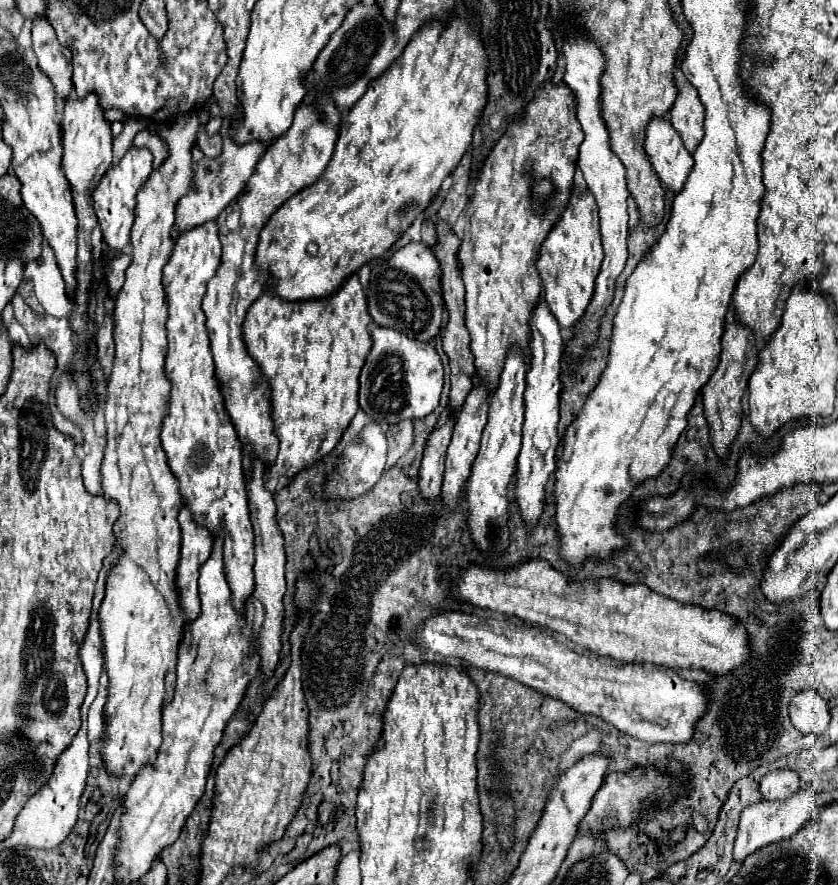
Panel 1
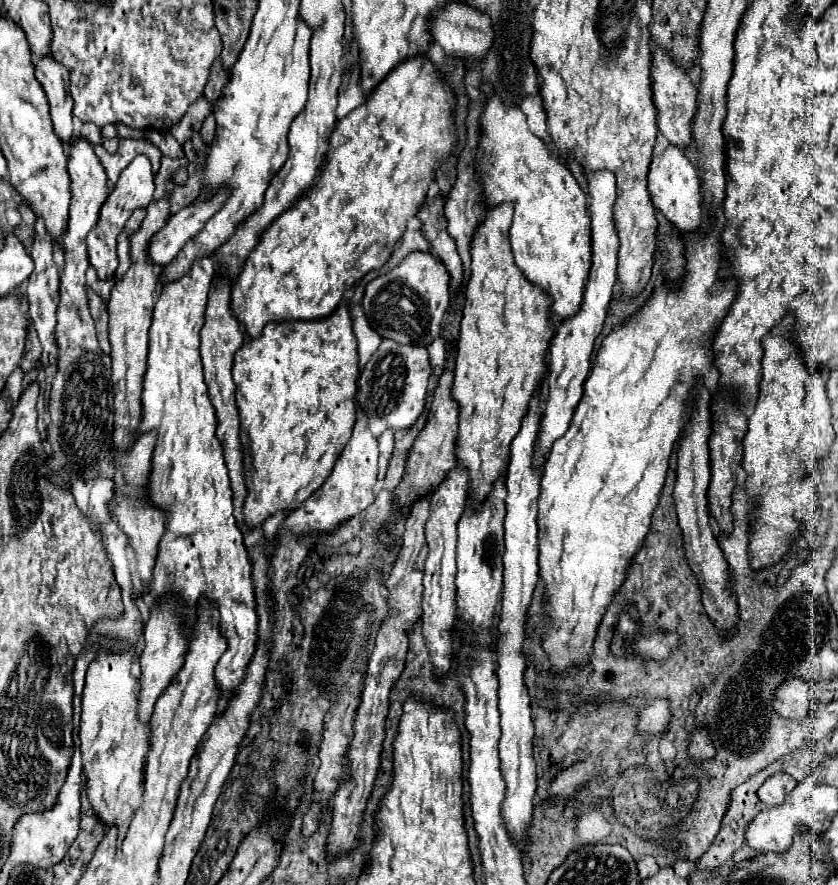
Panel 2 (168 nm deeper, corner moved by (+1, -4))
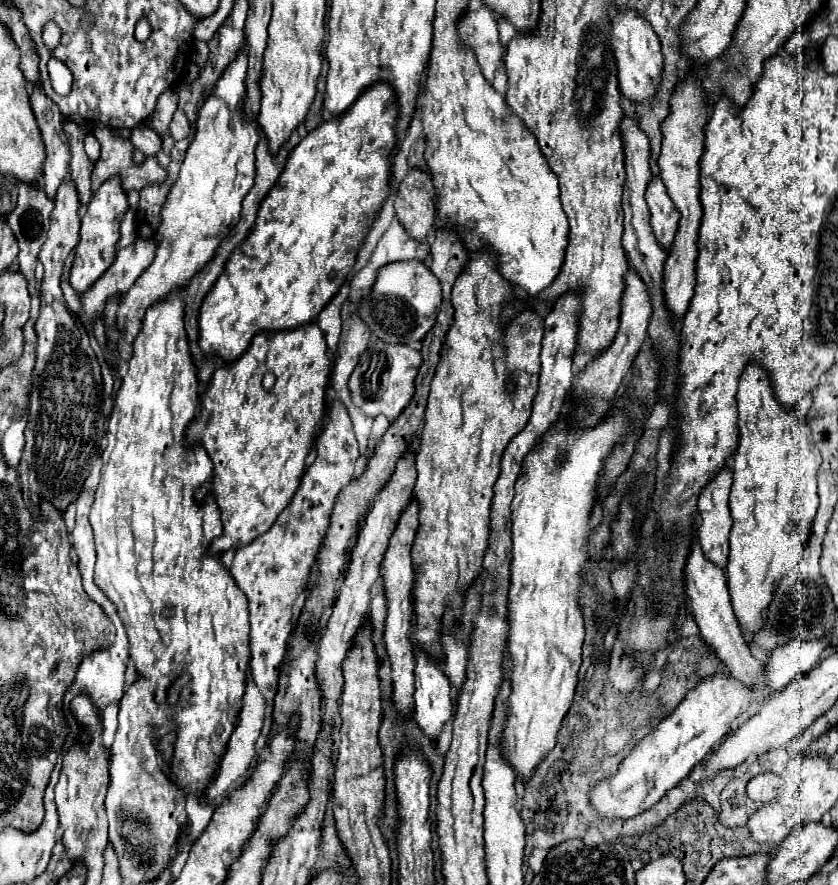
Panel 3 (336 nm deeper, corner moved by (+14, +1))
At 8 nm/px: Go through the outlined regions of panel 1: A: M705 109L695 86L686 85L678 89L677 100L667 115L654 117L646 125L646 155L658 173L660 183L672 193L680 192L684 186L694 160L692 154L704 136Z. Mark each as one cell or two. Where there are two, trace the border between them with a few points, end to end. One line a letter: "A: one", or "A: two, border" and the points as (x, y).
A: two, border (668, 114), (671, 124), (681, 137), (683, 145), (690, 155)

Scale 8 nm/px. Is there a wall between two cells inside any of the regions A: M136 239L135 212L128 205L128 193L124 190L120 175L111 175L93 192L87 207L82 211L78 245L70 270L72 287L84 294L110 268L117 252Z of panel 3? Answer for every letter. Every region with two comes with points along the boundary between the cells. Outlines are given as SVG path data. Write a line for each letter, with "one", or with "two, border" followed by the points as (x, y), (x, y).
A: two, border (129, 207), (121, 218), (119, 225), (119, 236), (115, 244), (118, 250)

